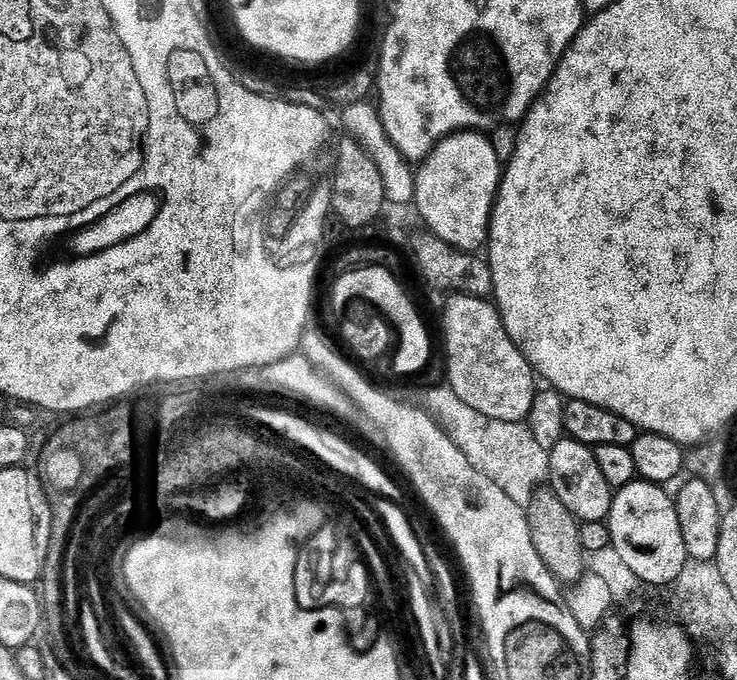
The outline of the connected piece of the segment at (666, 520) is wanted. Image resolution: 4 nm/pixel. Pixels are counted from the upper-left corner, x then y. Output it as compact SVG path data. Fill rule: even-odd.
M635 478L623 488L615 489L613 504L606 519L610 545L620 553L644 586L672 584L690 559L675 499L667 492L661 485Z

